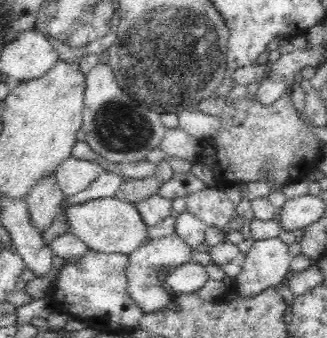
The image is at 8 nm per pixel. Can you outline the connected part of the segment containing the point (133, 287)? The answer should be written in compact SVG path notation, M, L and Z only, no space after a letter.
M170 234L160 239L153 239L143 242L132 253L129 253L129 266L126 277L128 278L128 294L132 300L136 300L136 305L140 306L144 313L159 312L172 303L174 296L162 287L163 282L158 280L160 273L168 274L172 269L180 264L192 261L191 247L176 234Z

